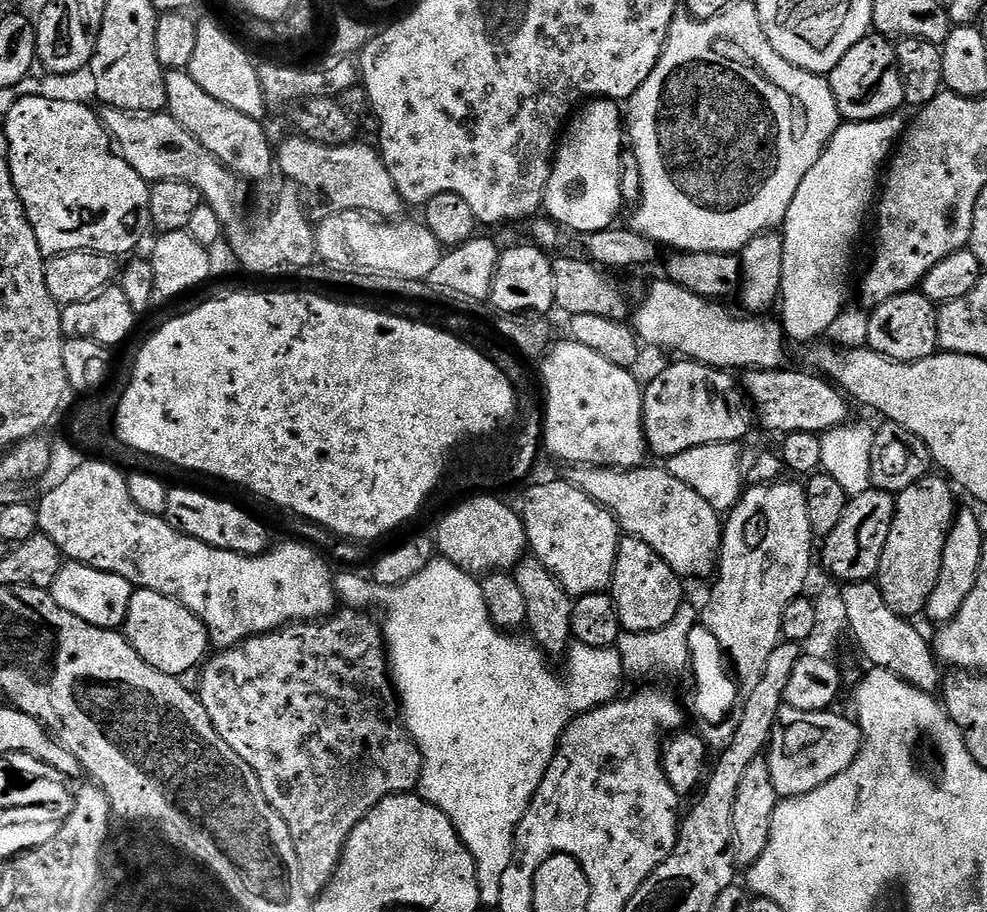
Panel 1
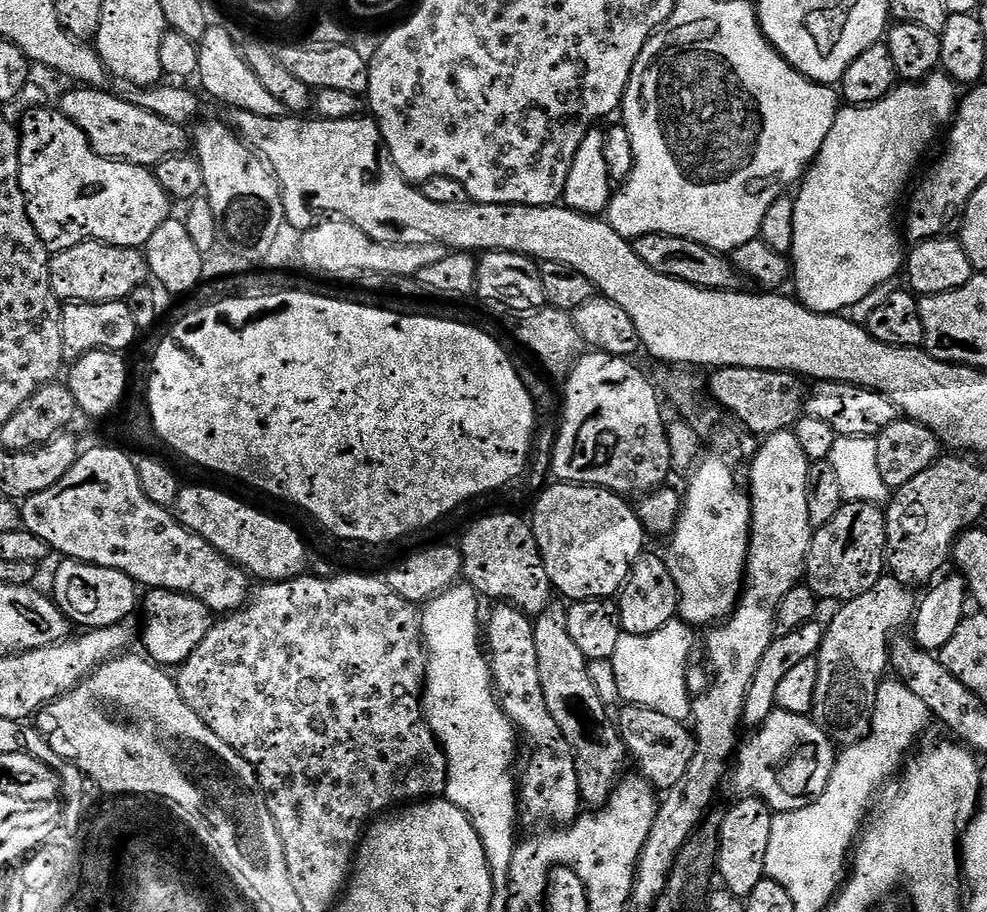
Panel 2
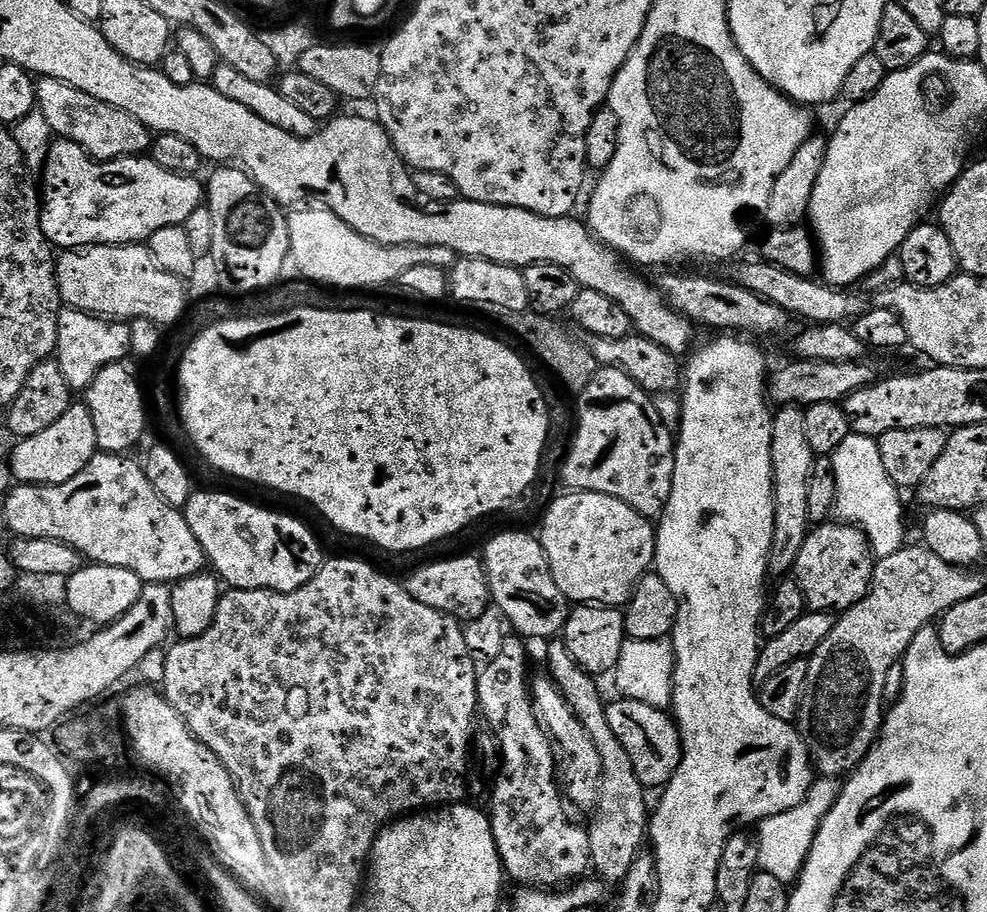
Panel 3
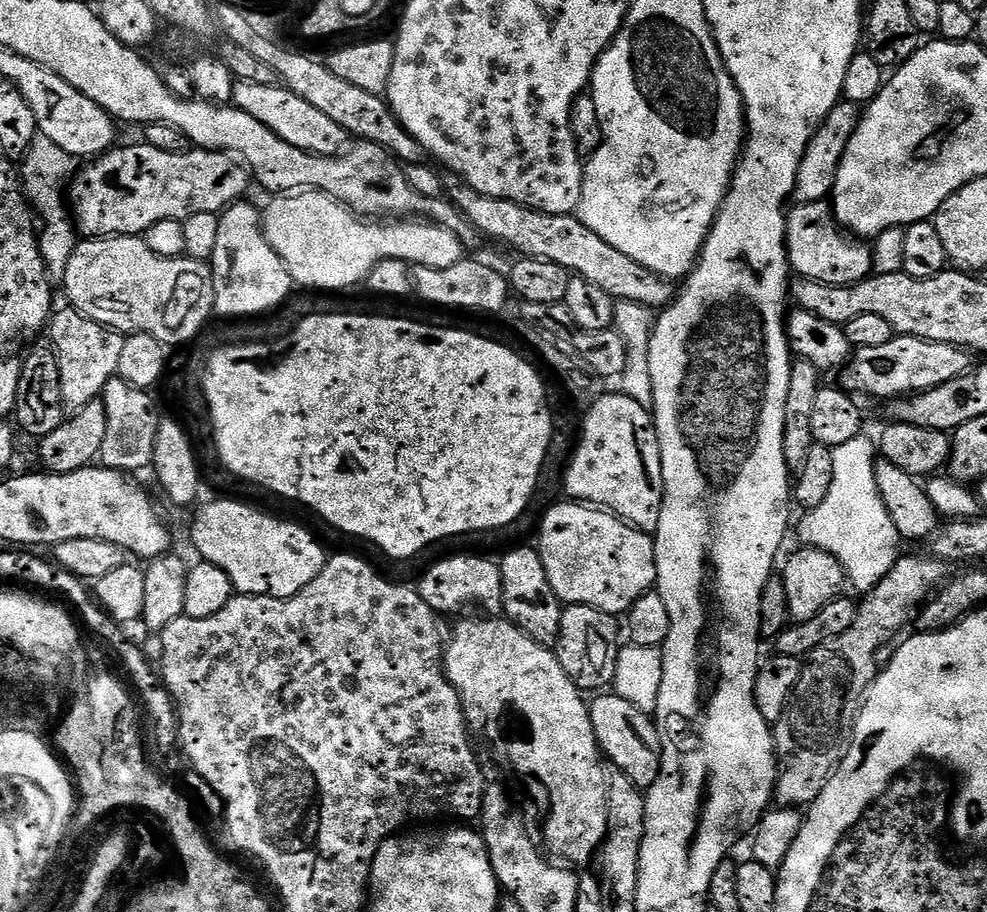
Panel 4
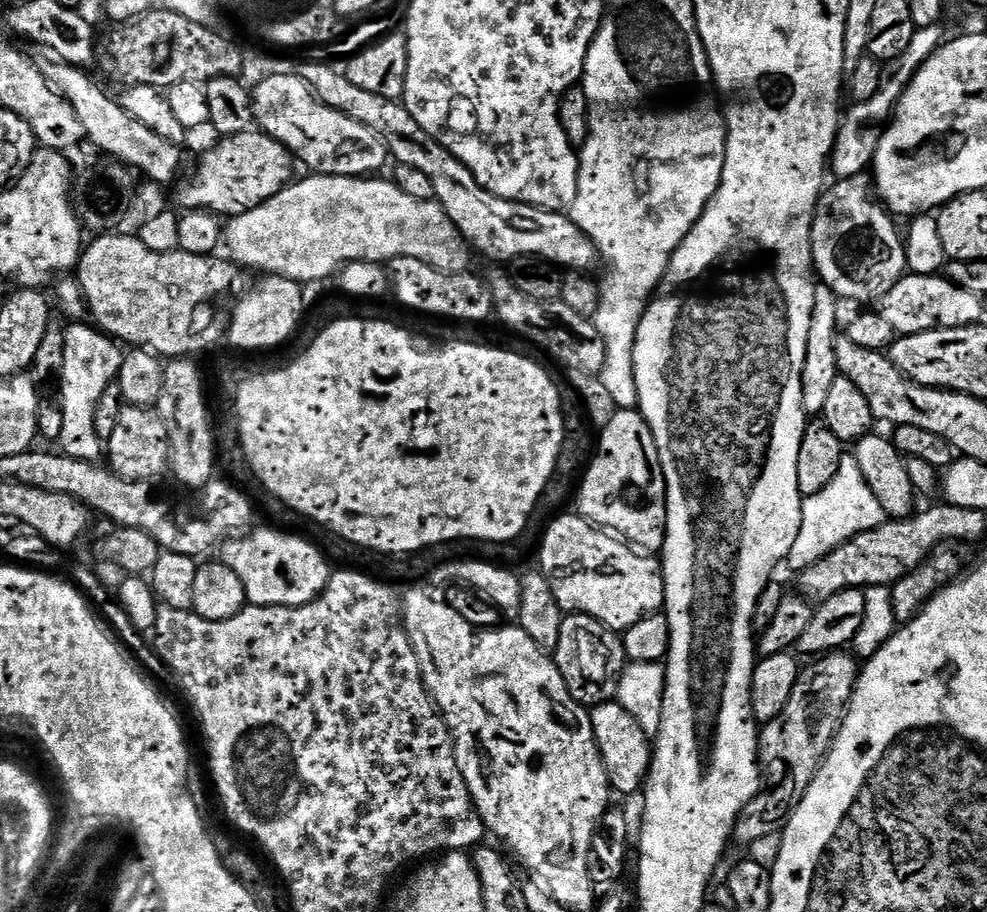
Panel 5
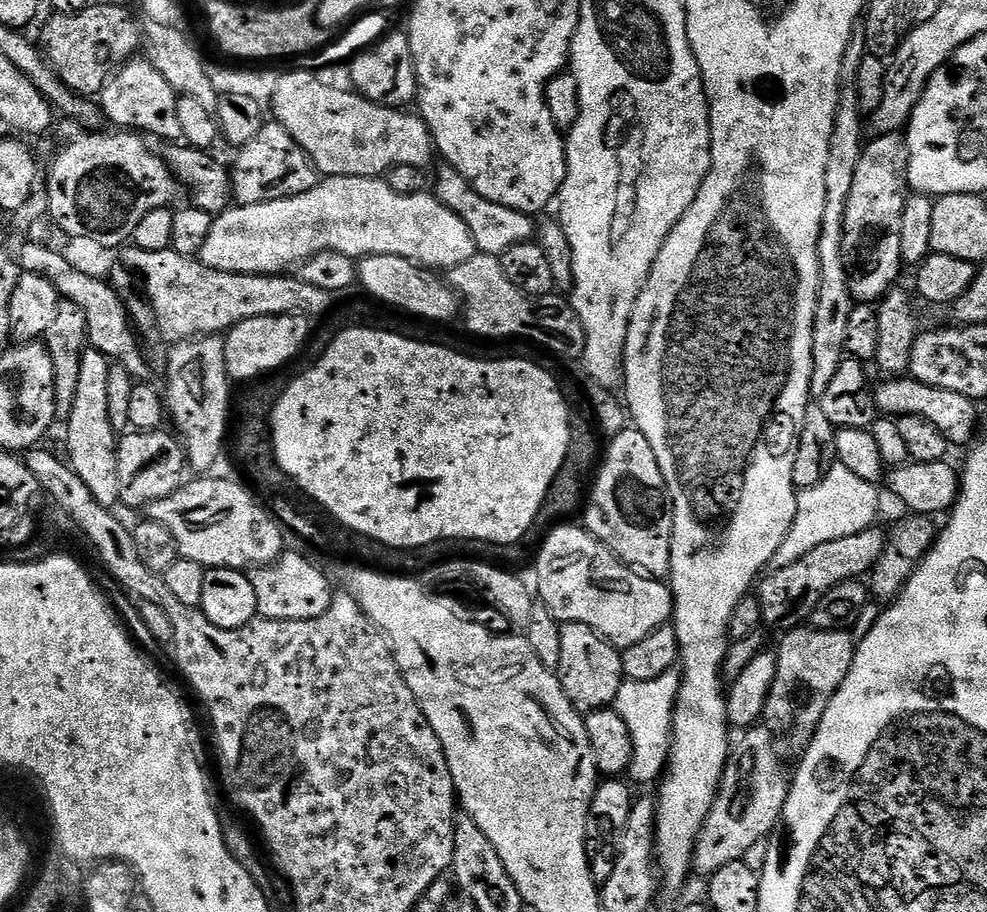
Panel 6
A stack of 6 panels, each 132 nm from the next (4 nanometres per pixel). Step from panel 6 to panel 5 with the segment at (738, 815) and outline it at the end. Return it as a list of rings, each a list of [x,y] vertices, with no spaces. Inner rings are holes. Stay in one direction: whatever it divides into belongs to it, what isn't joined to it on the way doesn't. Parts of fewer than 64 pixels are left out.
[[[837,650],[821,655],[809,664],[812,665],[809,668],[807,665],[801,671],[798,682],[794,686],[794,694],[790,694],[790,702],[786,702],[786,710],[782,710],[778,718],[774,718],[769,724],[760,728],[760,758],[763,771],[766,773],[766,783],[736,820],[735,843],[750,846],[758,838],[766,838],[766,834],[777,834],[783,829],[792,811],[800,805],[800,799],[806,794],[810,782],[816,777],[820,763],[826,759],[833,742],[836,741],[840,724],[844,721],[844,713],[848,711],[852,691],[856,688],[857,657],[851,651]]]

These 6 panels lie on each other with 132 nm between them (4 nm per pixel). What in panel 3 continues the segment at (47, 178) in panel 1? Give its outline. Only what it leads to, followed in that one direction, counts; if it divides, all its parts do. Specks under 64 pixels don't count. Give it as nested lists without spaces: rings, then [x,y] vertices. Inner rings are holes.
[[[63,138],[53,139],[48,157],[42,169],[44,175],[44,188],[42,184],[42,203],[40,205],[40,221],[42,222],[42,230],[46,234],[49,244],[60,250],[71,250],[73,248],[87,248],[90,244],[139,244],[146,242],[158,230],[162,230],[166,226],[183,226],[186,218],[190,218],[190,214],[194,214],[194,210],[202,207],[206,200],[206,188],[203,183],[198,182],[199,179],[195,175],[184,175],[182,173],[171,173],[170,170],[163,169],[155,160],[147,155],[139,156],[123,156],[117,160],[94,160],[82,146],[78,146],[74,142]]]

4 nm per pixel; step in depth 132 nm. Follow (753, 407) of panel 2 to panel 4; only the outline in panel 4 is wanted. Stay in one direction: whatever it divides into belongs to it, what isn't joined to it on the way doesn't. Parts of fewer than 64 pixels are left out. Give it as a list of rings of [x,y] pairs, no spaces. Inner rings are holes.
[[[896,334],[893,335],[890,342],[885,342],[883,346],[866,346],[865,348],[855,349],[851,360],[848,361],[846,367],[843,369],[842,377],[844,376],[845,380],[843,383],[853,393],[865,392],[868,396],[881,396],[881,401],[887,402],[898,396],[911,396],[918,392],[925,392],[931,388],[937,388],[954,378],[964,375],[970,368],[968,356],[969,353],[965,349],[955,348],[953,344],[930,342],[922,338]]]

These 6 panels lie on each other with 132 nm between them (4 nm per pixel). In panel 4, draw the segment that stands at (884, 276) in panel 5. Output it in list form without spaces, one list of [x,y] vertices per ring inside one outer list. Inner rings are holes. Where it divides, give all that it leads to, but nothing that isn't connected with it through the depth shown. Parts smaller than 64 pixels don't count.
[[[827,199],[796,204],[793,209],[793,212],[791,209],[787,213],[786,244],[788,267],[797,277],[823,284],[846,286],[862,282],[873,275],[873,245],[841,228]]]

